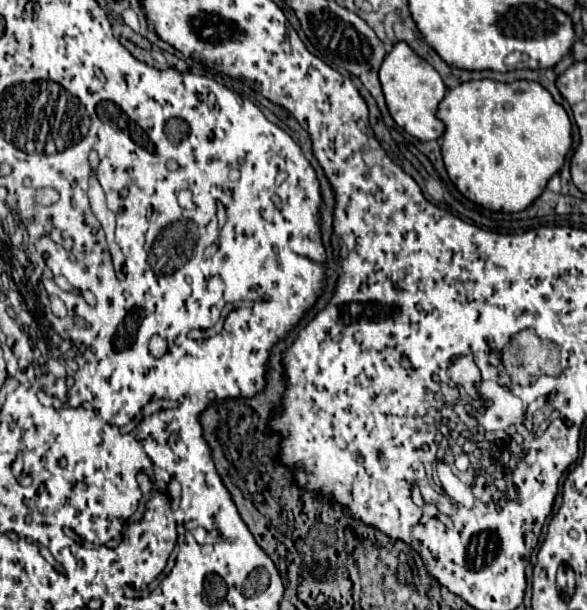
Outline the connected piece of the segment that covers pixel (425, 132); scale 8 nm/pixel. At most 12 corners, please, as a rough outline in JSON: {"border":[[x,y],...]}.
{"border":[[408,43],[380,67],[388,111],[420,141],[438,139],[446,93],[438,71]]}

